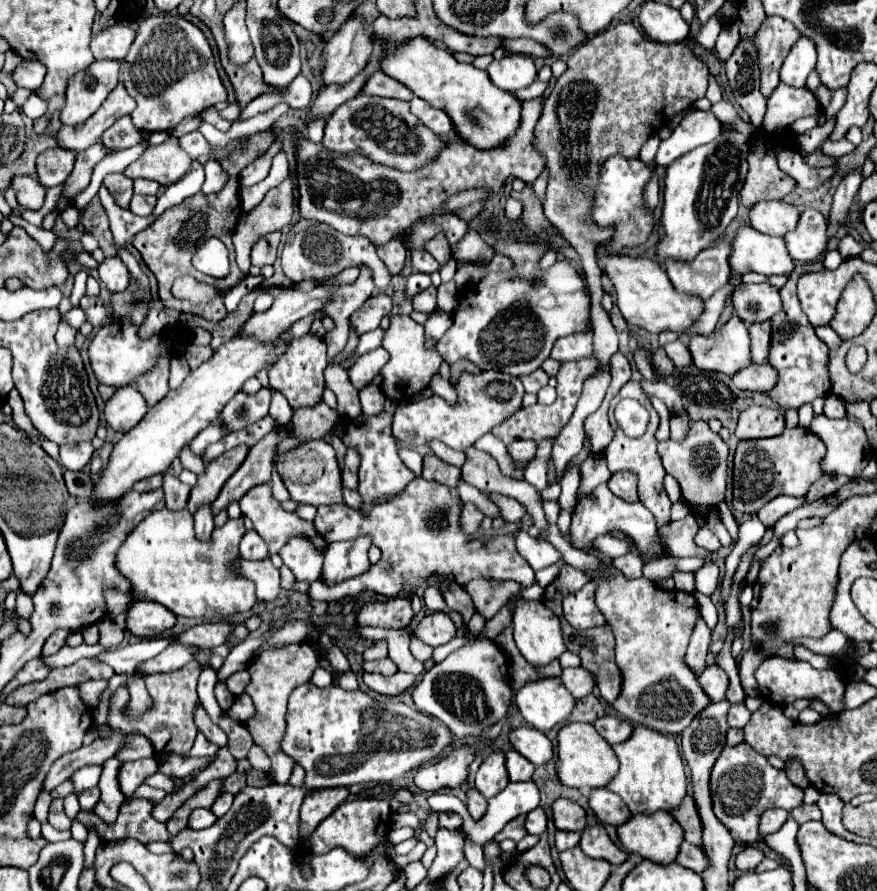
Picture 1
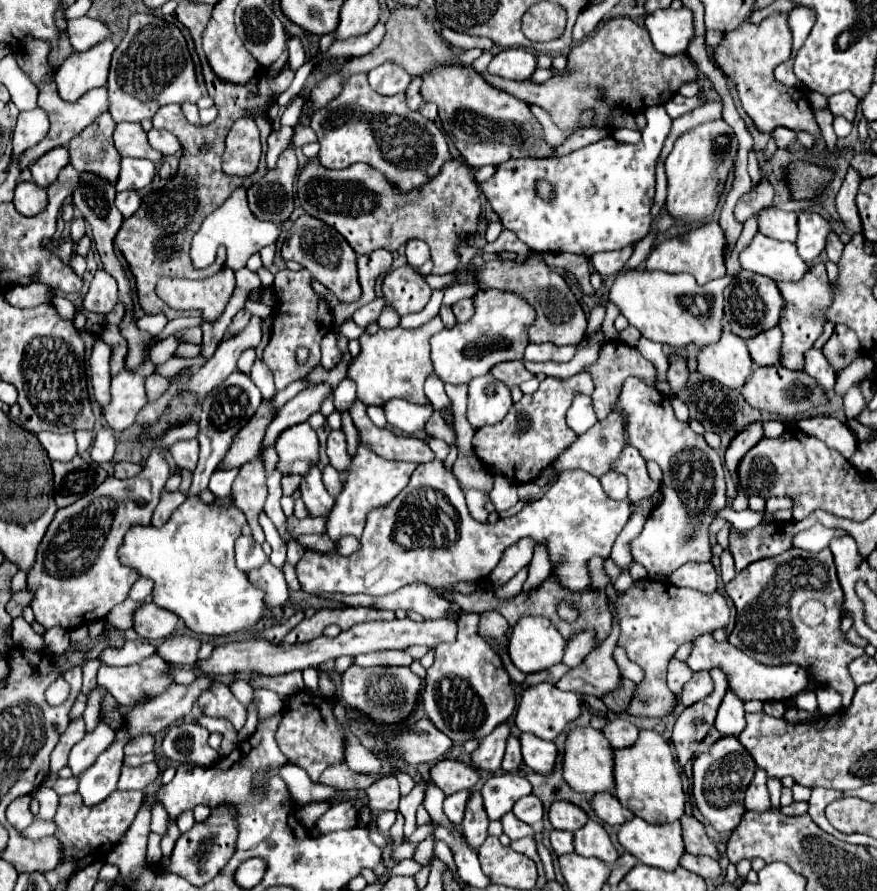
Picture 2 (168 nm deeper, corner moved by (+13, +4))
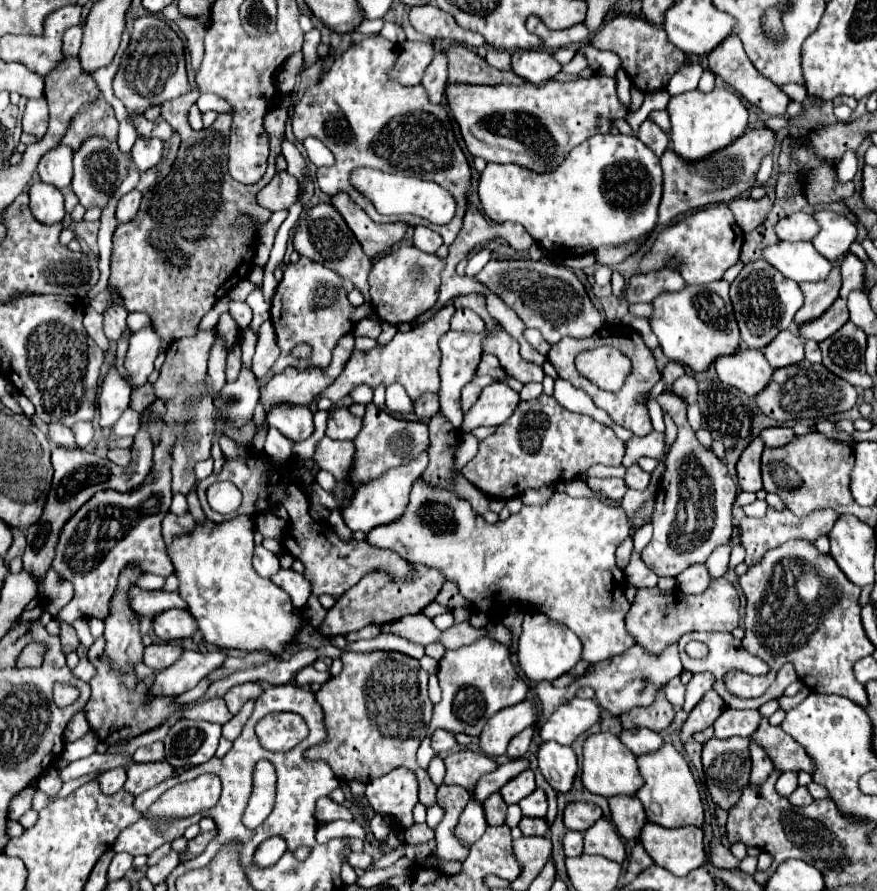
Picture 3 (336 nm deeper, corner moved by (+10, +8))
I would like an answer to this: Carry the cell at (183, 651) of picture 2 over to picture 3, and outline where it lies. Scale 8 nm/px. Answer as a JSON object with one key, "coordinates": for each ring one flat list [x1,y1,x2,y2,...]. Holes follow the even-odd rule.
{"coordinates":[[152,643,150,647,144,649,144,657,142,663,150,669,164,669,170,667,178,657,182,655,182,647,172,645,172,643]]}

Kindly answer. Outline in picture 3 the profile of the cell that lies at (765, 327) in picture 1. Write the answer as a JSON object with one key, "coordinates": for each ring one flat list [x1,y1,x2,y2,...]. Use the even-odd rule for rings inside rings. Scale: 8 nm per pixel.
{"coordinates":[[782,331,764,349,764,357,770,361,770,365,774,365,774,369,796,365,804,359,804,339,794,337,790,331]]}

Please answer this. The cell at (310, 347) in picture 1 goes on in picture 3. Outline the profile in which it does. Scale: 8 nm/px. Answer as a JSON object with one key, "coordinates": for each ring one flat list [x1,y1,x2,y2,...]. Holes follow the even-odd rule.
{"coordinates":[[300,257,298,263,290,263,284,271,284,279,280,281,276,295,272,299,272,325,278,335,278,347,280,357,276,359,272,371,280,373,288,365,294,365,300,369,300,365,314,365,314,367,328,367,332,361,332,351,340,337,348,335,354,325,362,319,368,319,372,315,372,307,368,301,364,301,360,307,350,305,348,291,342,287,342,277,308,259],[300,343,306,343,312,347,312,355,306,359,298,359,292,355,292,349]]}

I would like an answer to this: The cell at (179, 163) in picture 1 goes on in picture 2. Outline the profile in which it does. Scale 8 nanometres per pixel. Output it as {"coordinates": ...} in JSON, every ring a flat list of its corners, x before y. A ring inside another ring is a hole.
{"coordinates":[[121,122,113,133,115,147,121,157,139,157,153,163,161,163,163,155,147,143,146,132,140,123]]}

